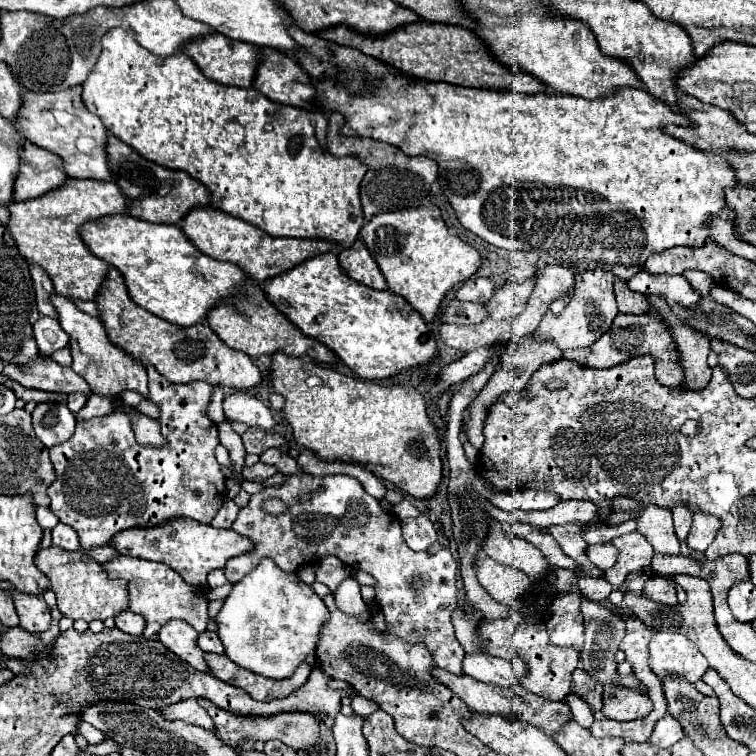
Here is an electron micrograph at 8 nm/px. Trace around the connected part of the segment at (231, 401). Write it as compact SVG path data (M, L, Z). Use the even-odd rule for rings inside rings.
M234 391L232 395L224 397L222 409L228 421L240 421L248 427L264 427L266 431L274 431L270 409L248 391Z

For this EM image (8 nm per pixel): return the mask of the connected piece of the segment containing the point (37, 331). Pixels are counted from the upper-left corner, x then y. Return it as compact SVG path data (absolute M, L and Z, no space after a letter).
M40 317L34 323L34 337L40 347L40 355L50 357L54 351L64 349L68 345L68 333L60 327L60 323L52 317Z

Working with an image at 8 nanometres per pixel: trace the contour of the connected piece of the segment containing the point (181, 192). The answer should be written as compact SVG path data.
M108 135L106 155L116 185L120 187L124 197L128 197L130 203L128 215L136 219L144 219L152 223L178 223L186 215L186 211L194 207L210 205L208 189L200 181L192 179L184 171L172 171L144 159L140 153L136 153L132 147L122 143L114 135Z

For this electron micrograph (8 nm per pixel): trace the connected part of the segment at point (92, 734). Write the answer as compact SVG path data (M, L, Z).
M84 721L80 723L80 733L90 745L100 744L106 739L106 736L94 726Z

